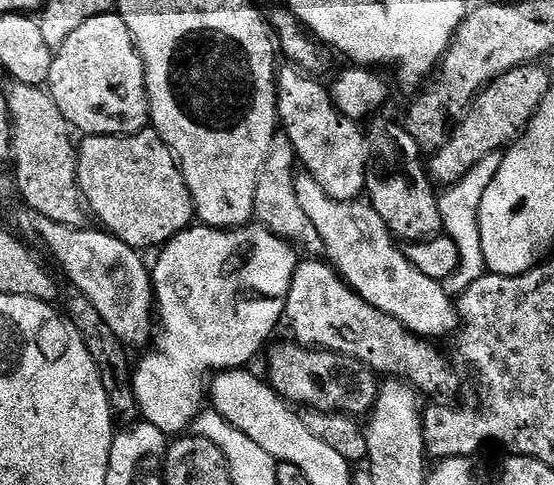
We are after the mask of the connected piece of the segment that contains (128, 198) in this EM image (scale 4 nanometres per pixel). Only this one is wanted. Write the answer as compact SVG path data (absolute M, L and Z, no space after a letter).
M155 131L136 132L130 136L85 136L80 141L77 153L77 182L81 187L81 200L87 205L92 219L94 216L101 220L100 227L104 231L132 248L160 249L194 223L195 209L187 182L172 150Z

